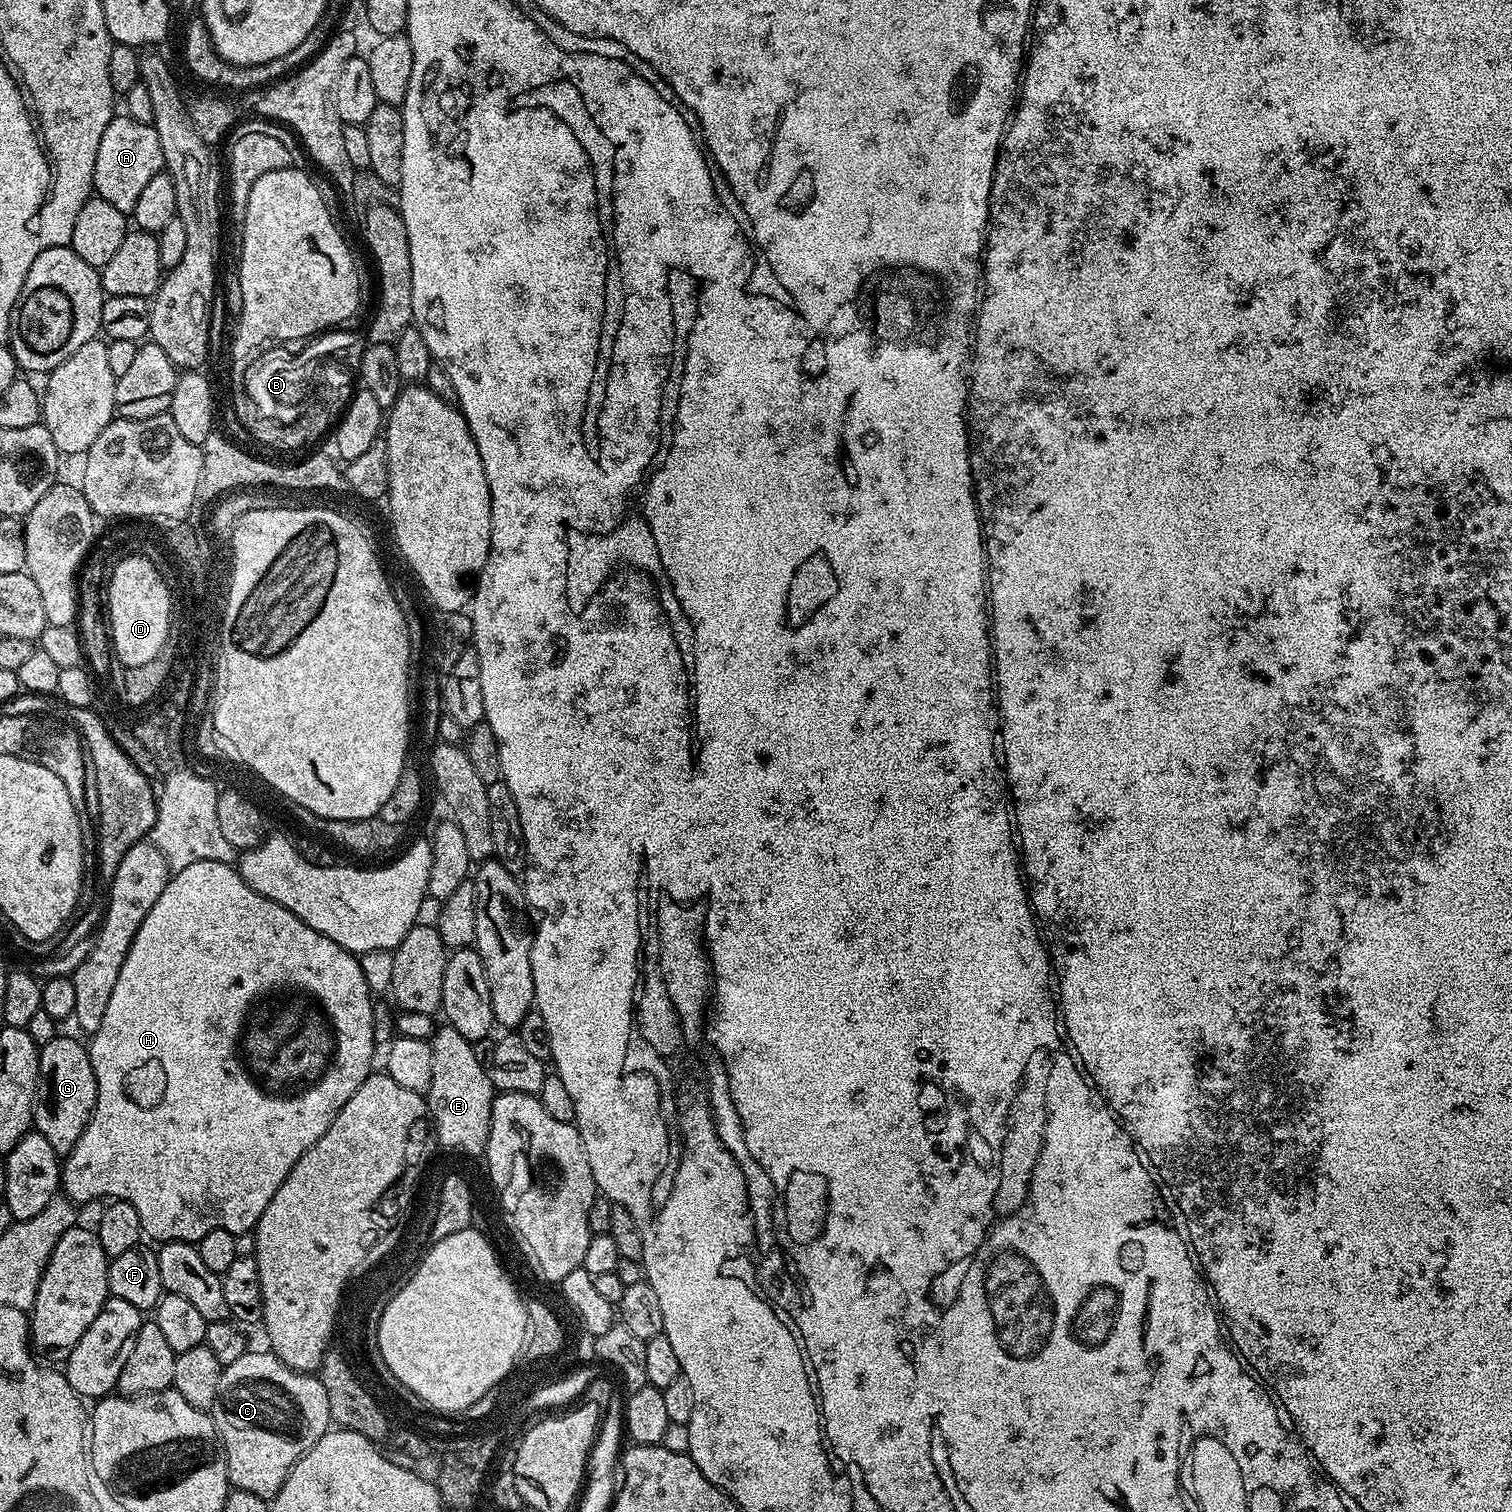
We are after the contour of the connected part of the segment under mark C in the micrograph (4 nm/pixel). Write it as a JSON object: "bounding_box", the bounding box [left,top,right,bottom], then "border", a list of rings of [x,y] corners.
{"bounding_box":[210,1350,333,1498],"border":[[[246,1350],[238,1362],[223,1365],[218,1382],[218,1398],[210,1409],[214,1426],[224,1444],[228,1463],[228,1482],[235,1490],[246,1490],[271,1498],[278,1494],[294,1465],[305,1456],[333,1427],[330,1414],[330,1398],[326,1398],[326,1386],[319,1375],[296,1372],[276,1357],[275,1352]]]}

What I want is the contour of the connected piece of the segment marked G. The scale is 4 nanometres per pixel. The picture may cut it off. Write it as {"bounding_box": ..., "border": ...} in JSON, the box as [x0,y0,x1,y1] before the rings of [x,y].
{"bounding_box":[32,1034,98,1158],"border":[[[58,1034],[50,1042],[39,1045],[39,1050],[40,1077],[36,1083],[36,1102],[32,1109],[32,1123],[35,1131],[40,1132],[42,1138],[50,1142],[50,1146],[54,1146],[56,1155],[63,1158],[70,1150],[74,1150],[78,1138],[82,1138],[82,1130],[86,1130],[94,1114],[94,1106],[98,1098],[98,1082],[94,1078],[94,1066],[88,1056],[88,1048],[80,1045],[74,1037]]]}

